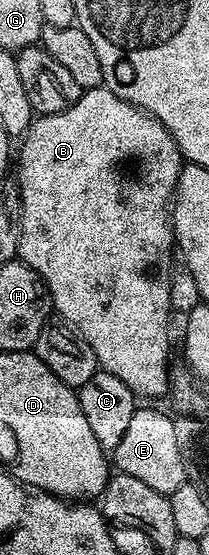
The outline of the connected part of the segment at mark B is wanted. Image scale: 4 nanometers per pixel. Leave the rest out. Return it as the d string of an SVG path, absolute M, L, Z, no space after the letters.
M100 86L86 89L80 95L79 101L61 114L36 115L27 127L21 143L23 145L19 148L17 183L23 212L19 215L21 238L18 259L29 265L43 279L43 287L47 289L50 303L54 311L55 308L59 311L58 319L74 328L85 342L89 342L102 371L121 378L121 382L125 382L125 386L129 386L129 390L135 393L136 397L166 397L170 386L169 359L167 360L167 315L172 315L173 312L169 302L169 278L173 267L173 259L171 260L173 233L169 205L175 195L177 178L185 163L183 156L179 153L177 142L173 142L169 130L165 130L165 126L161 126L161 122L154 120L149 113L117 98L117 94L113 94L106 86Z

